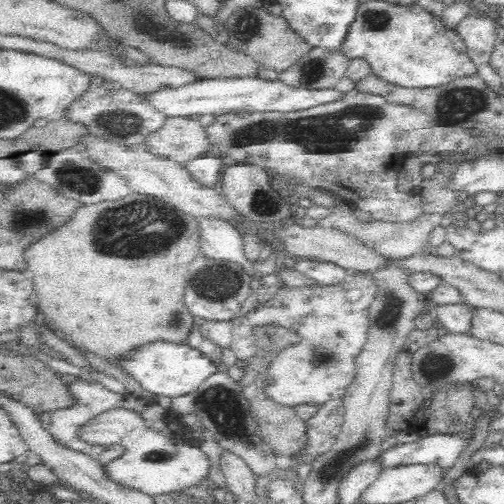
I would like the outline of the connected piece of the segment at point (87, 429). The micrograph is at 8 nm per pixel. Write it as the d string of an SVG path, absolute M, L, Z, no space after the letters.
M123 408L100 414L80 430L80 437L90 444L120 443L126 452L106 465L110 477L118 483L140 490L148 496L170 494L200 484L212 470L212 458L192 441L177 441L150 428L137 413Z

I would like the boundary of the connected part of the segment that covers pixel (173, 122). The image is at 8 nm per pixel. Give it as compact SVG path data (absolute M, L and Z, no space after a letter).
M168 117L165 126L145 141L152 153L168 157L180 164L209 154L212 139L198 120L188 117Z

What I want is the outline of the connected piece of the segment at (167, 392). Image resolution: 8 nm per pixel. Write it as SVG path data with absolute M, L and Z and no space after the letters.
M156 342L134 352L126 362L124 370L136 379L151 397L162 395L173 399L198 390L204 381L218 372L218 364L202 352L191 348L188 343L176 345Z

